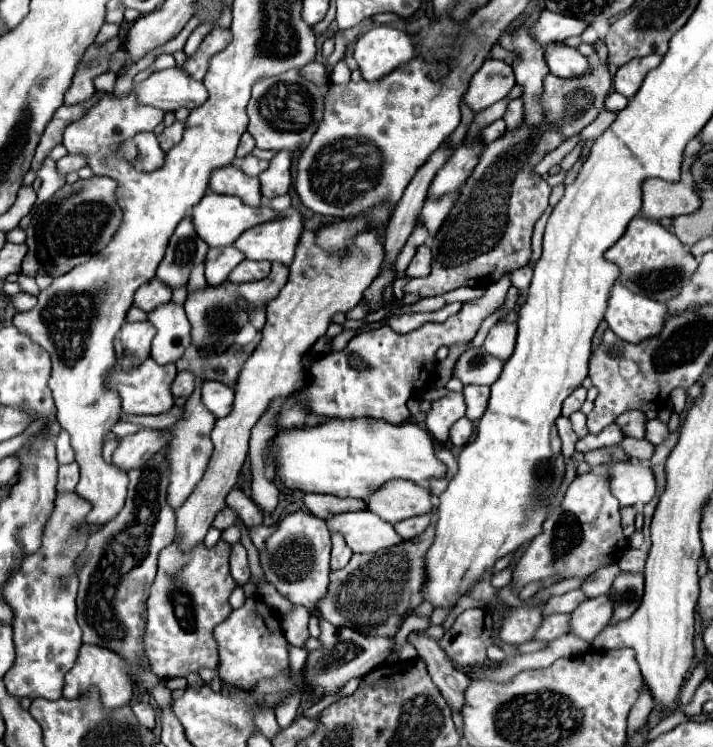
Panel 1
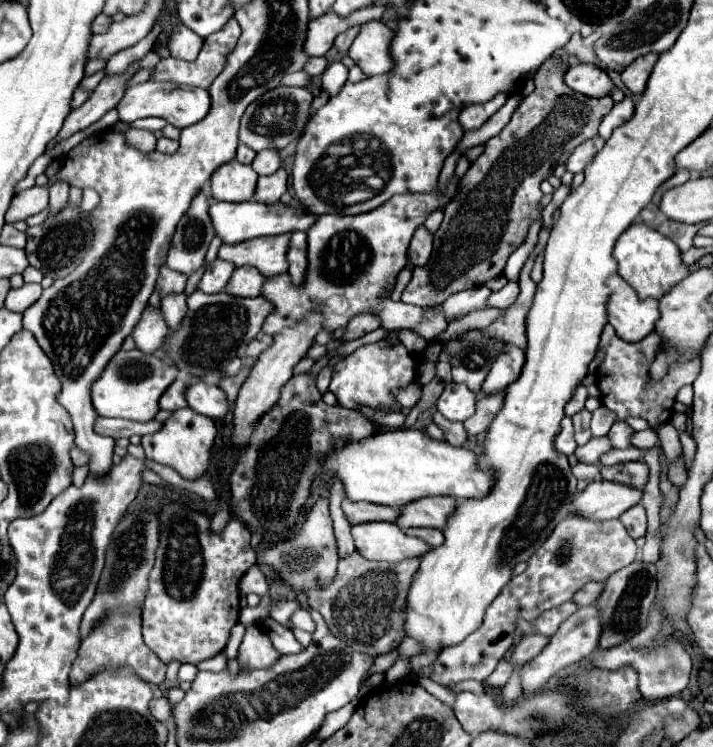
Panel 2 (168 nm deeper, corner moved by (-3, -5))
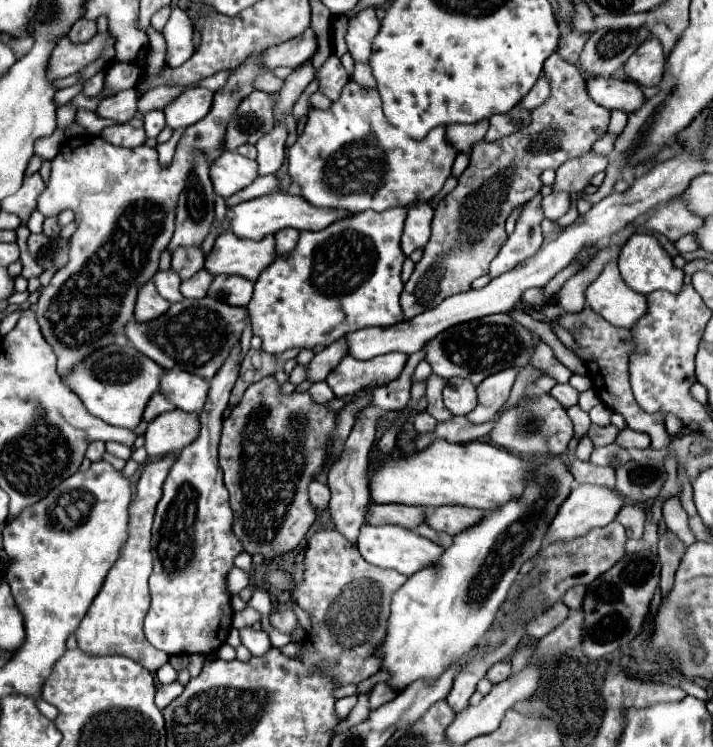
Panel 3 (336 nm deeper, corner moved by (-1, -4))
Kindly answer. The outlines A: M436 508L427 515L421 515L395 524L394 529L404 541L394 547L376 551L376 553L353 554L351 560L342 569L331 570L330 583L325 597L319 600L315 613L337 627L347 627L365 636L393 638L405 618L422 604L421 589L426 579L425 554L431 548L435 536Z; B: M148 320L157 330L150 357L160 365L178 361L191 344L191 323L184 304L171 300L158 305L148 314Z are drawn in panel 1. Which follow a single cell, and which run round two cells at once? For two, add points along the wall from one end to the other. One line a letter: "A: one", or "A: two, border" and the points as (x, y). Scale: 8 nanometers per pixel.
A: two, border (430, 514), (431, 522), (428, 527), (417, 537), (404, 541)
B: one

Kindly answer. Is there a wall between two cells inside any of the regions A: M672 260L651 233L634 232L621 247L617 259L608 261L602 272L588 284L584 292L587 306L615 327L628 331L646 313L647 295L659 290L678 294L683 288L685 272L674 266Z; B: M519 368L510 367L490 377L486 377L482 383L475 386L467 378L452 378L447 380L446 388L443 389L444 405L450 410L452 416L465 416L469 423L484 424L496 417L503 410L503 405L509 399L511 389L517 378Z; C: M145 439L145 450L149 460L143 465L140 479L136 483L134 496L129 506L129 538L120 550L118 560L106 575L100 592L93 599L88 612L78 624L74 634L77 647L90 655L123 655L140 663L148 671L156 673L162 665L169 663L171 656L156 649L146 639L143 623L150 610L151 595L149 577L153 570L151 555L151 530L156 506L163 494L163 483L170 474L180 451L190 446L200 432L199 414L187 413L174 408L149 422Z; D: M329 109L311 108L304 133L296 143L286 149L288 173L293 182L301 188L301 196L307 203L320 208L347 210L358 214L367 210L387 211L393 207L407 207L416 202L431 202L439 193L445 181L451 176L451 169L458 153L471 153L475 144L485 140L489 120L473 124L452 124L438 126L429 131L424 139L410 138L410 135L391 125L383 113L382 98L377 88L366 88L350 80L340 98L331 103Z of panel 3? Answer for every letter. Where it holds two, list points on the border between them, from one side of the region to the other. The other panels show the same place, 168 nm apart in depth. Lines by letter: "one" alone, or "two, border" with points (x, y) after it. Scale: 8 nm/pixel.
A: two, border (617, 259), (616, 264), (621, 278), (631, 288), (645, 296)
B: two, border (477, 386), (476, 405), (464, 415)
C: two, border (178, 454), (171, 453), (150, 459)
D: two, border (445, 126), (445, 138), (459, 151)

